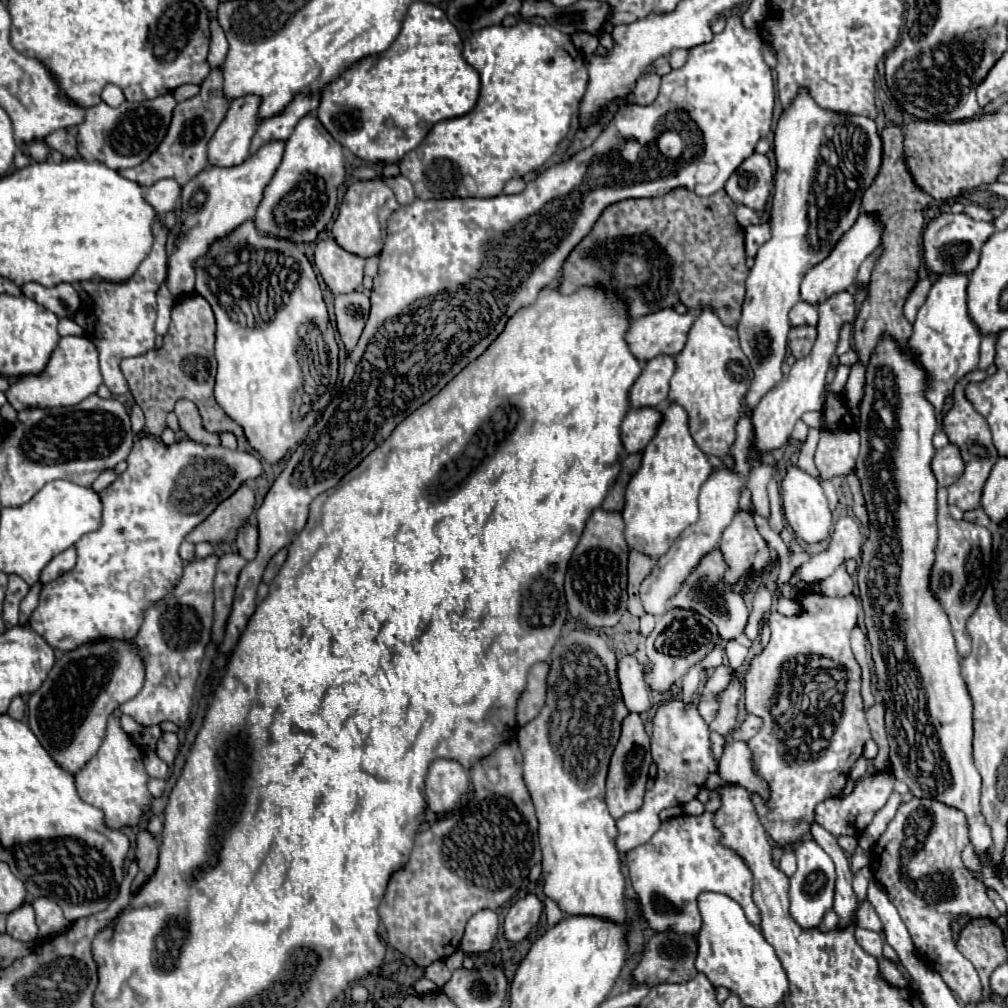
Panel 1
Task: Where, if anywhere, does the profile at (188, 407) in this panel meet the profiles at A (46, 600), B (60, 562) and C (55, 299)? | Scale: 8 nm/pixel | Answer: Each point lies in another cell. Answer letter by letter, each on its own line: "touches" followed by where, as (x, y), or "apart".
A: touches (201, 443)
B: apart
C: apart

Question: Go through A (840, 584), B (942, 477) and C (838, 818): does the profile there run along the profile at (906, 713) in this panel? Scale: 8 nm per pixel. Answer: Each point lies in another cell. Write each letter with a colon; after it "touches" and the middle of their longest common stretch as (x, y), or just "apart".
A: touches (856, 583)
B: touches (932, 469)
C: touches (893, 772)

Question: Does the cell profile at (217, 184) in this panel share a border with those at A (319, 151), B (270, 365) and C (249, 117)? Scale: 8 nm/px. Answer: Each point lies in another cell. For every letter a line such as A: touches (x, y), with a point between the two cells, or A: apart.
A: touches (269, 181)
B: touches (212, 246)
C: touches (229, 166)

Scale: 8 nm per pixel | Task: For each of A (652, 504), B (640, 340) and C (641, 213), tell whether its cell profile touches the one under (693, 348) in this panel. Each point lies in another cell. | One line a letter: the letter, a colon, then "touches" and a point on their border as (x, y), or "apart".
A: touches (688, 425)
B: touches (687, 338)
C: touches (718, 315)

